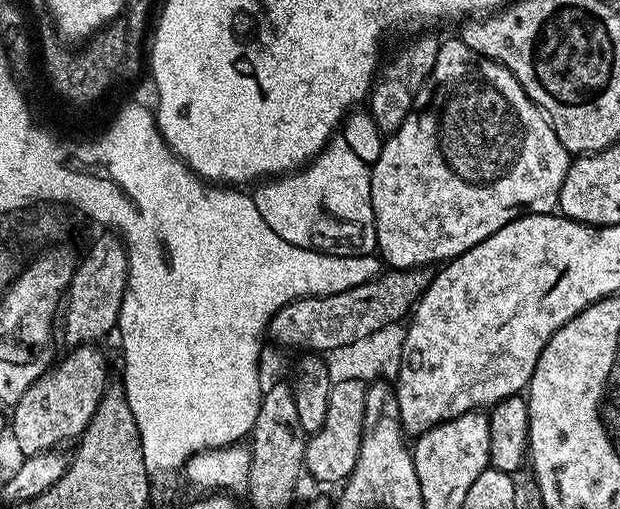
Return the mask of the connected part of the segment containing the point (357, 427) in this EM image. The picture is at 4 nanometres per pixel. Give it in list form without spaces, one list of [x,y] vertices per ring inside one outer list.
[[[359,379],[333,382],[322,428],[318,428],[318,432],[314,432],[304,444],[304,470],[307,477],[309,474],[320,482],[340,484],[352,473],[362,440],[362,412],[366,412],[367,391],[367,385]]]

